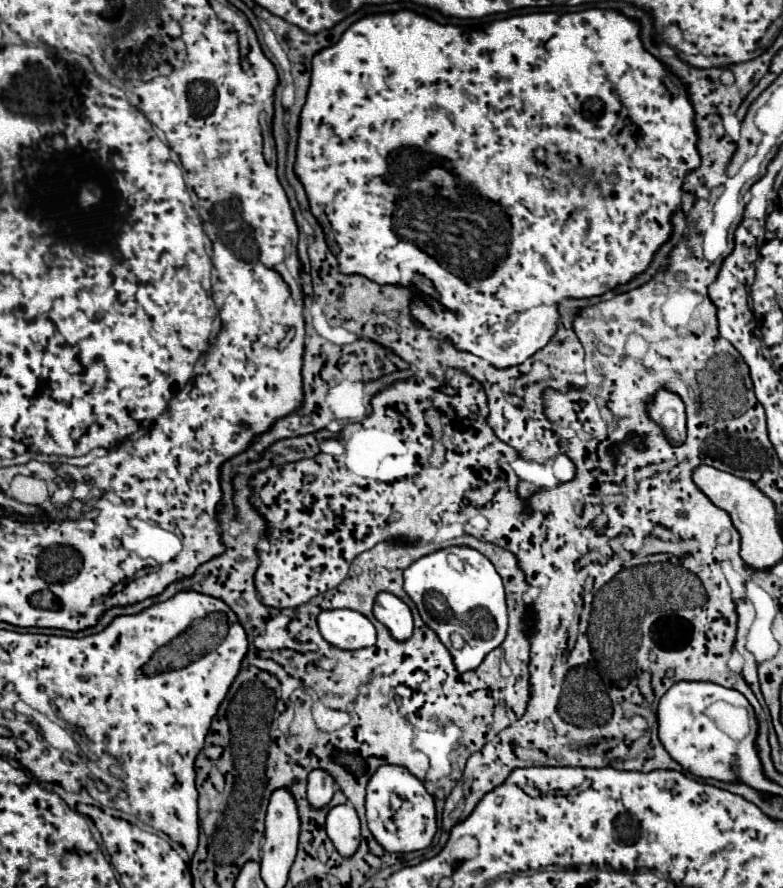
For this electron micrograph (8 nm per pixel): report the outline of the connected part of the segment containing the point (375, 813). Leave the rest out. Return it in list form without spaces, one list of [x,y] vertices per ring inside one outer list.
[[[384,764],[374,770],[368,782],[366,818],[368,828],[378,844],[388,852],[414,852],[428,848],[436,834],[434,798],[426,792],[422,782],[404,766]]]

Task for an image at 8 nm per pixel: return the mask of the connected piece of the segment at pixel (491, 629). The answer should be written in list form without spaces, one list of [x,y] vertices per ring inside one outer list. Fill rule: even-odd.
[[[470,546],[442,548],[416,560],[404,570],[404,590],[418,606],[422,620],[448,646],[460,672],[480,666],[484,656],[506,638],[508,616],[502,578],[492,562]],[[452,632],[458,632],[464,638],[466,644],[462,650],[454,650],[450,646]]]

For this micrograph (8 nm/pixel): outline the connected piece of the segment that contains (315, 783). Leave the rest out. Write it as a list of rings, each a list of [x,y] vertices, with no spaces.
[[[322,768],[312,770],[308,774],[308,800],[312,802],[312,806],[316,808],[326,806],[332,794],[334,794],[334,778]]]

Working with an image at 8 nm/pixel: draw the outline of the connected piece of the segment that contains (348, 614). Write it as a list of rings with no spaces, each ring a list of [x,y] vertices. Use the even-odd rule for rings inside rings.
[[[324,610],[318,614],[318,628],[326,642],[342,650],[358,650],[374,646],[374,624],[356,610]]]

